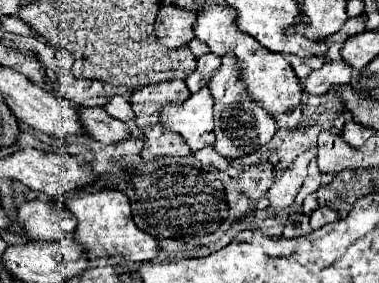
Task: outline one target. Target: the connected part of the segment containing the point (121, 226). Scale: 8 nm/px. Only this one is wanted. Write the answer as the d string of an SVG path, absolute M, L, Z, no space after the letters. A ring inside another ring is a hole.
M84 189L76 193L78 197L68 199L70 211L78 217L75 229L75 240L82 244L90 254L90 258L100 259L100 257L122 257L126 261L152 261L156 259L160 245L158 239L152 235L140 231L134 221L132 221L132 211L130 211L130 201L122 191L96 191Z

